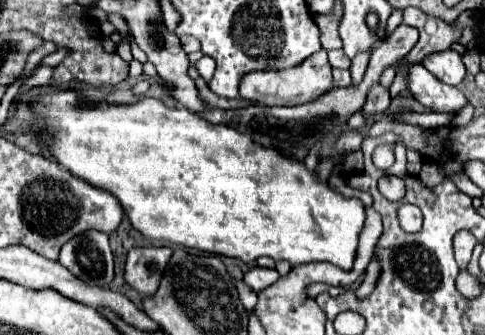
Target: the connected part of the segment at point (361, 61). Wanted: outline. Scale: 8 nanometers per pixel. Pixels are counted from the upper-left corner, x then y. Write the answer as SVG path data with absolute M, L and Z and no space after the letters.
M373 48L367 50L367 52L359 52L359 54L351 60L351 68L349 68L349 70L351 70L351 76L353 76L353 84L359 84L359 82L361 82L363 74L365 74L365 70L367 70L371 52L373 52Z

